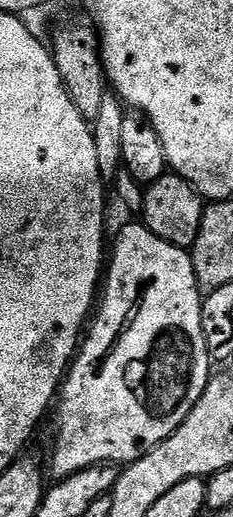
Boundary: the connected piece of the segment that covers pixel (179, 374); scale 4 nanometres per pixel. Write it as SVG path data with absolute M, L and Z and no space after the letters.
M144 224L124 226L115 235L114 242L117 243L114 246L112 243L111 246L111 257L107 262L107 277L103 282L103 293L100 295L95 317L92 319L63 379L63 385L59 391L59 401L55 406L55 414L57 410L57 443L53 446L53 470L57 473L58 479L70 478L72 474L83 468L128 464L139 460L144 454L156 448L160 442L167 440L167 436L171 436L177 431L179 424L183 424L183 420L187 420L187 416L191 416L191 408L195 408L195 404L199 404L211 377L211 369L209 370L211 359L207 340L203 336L203 328L201 327L203 291L197 287L197 277L190 251L175 244L167 244L167 240L155 236L155 232L151 232Z

